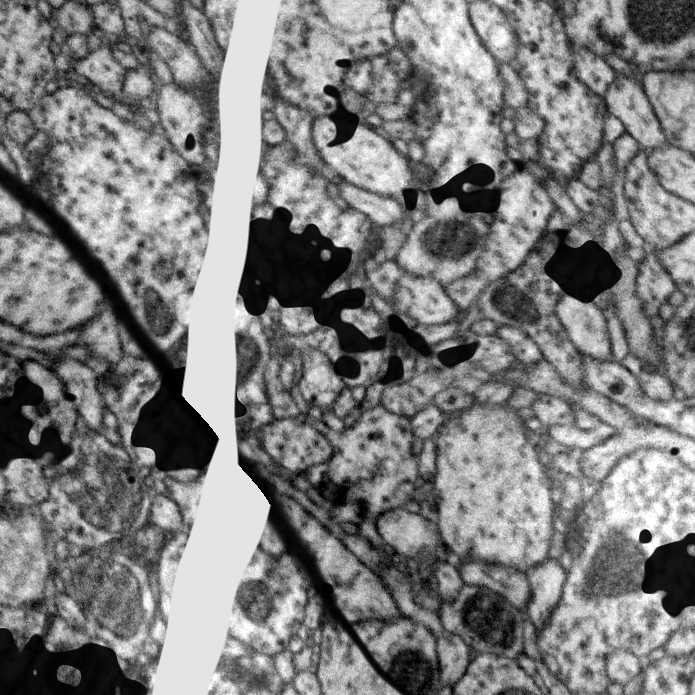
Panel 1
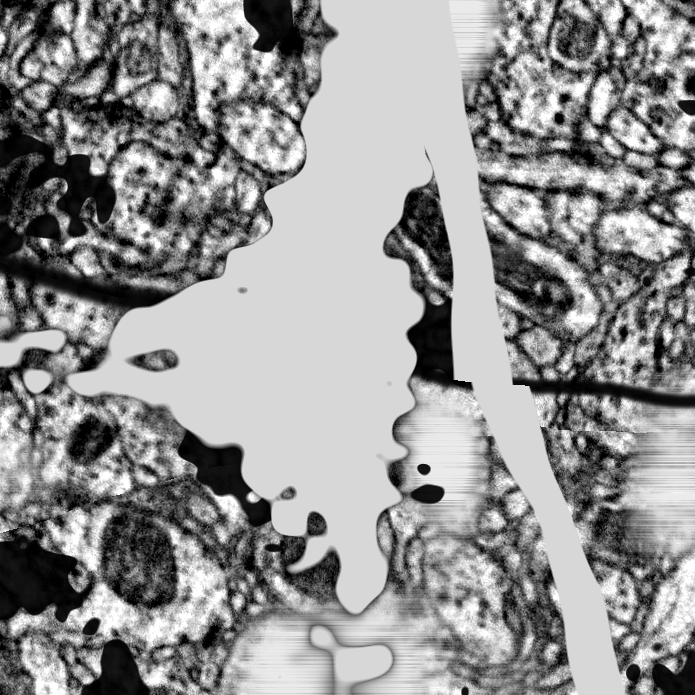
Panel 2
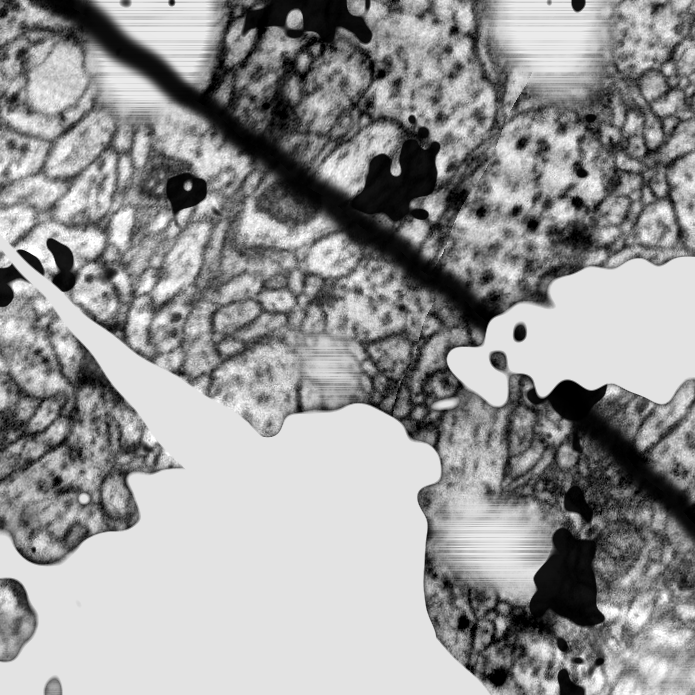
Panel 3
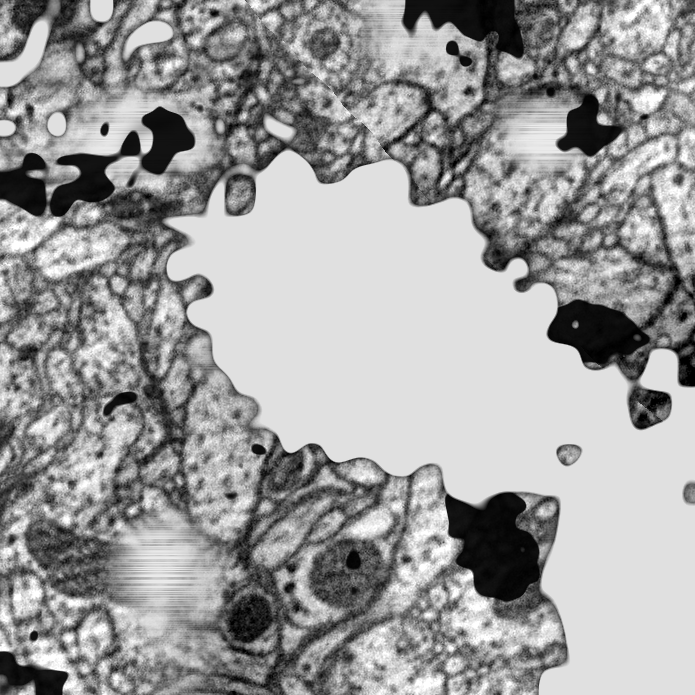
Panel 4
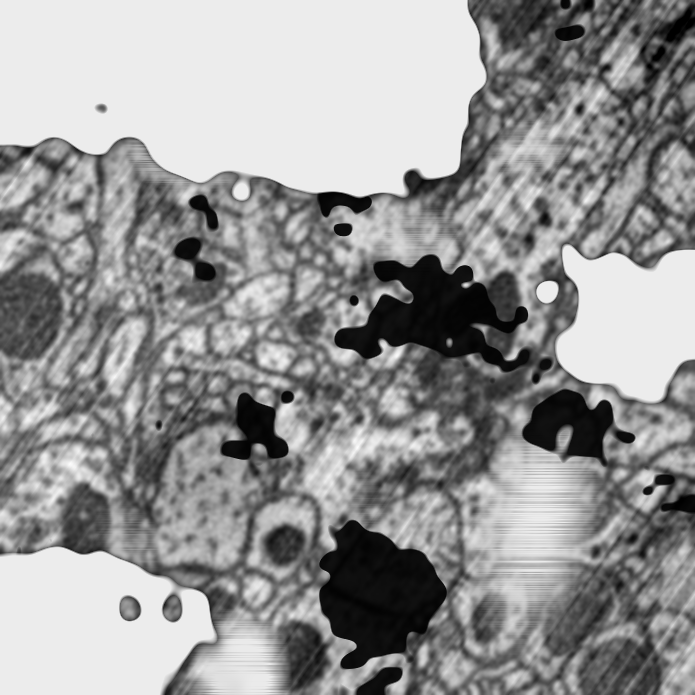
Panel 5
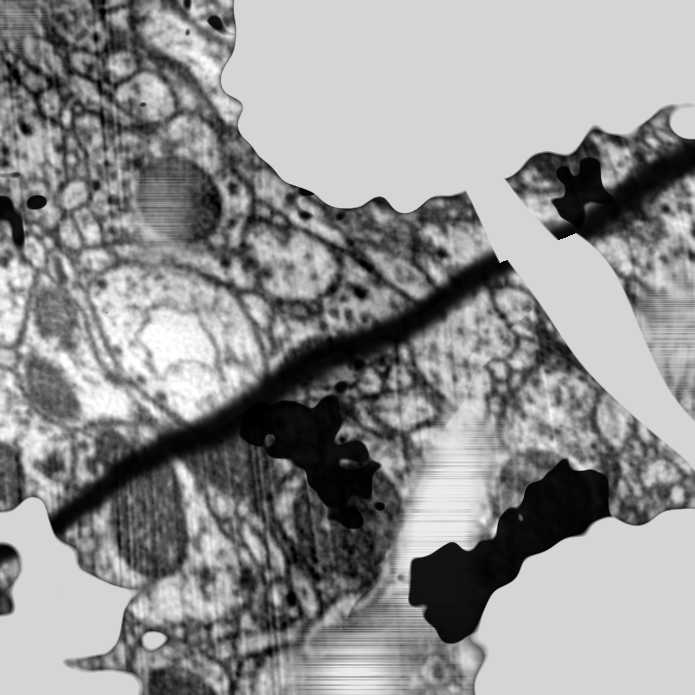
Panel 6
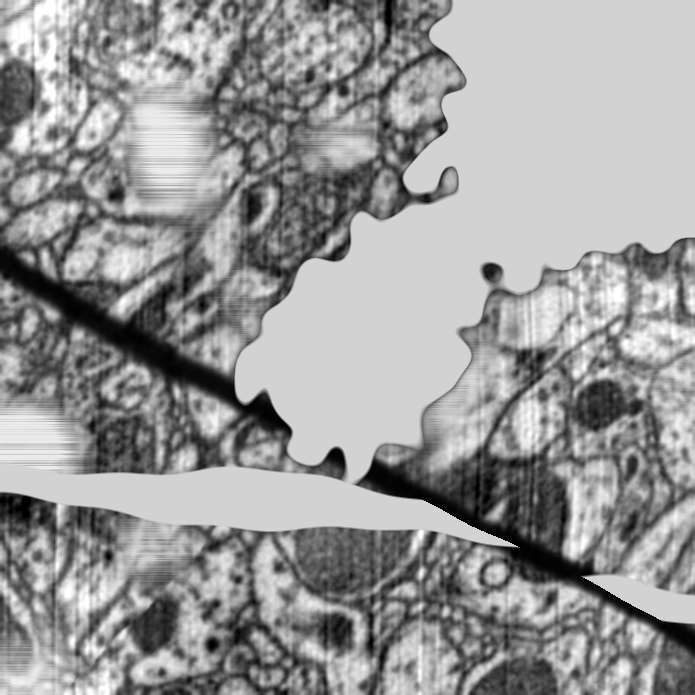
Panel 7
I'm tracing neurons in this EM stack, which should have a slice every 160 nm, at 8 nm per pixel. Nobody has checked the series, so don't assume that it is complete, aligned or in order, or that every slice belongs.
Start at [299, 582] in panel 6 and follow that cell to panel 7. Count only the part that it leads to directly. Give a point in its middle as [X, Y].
[387, 623]

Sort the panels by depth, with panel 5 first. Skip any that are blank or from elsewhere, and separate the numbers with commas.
5, 1, 3, 4, 2, 7, 6

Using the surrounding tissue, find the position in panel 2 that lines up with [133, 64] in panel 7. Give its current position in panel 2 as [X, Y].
[582, 69]

